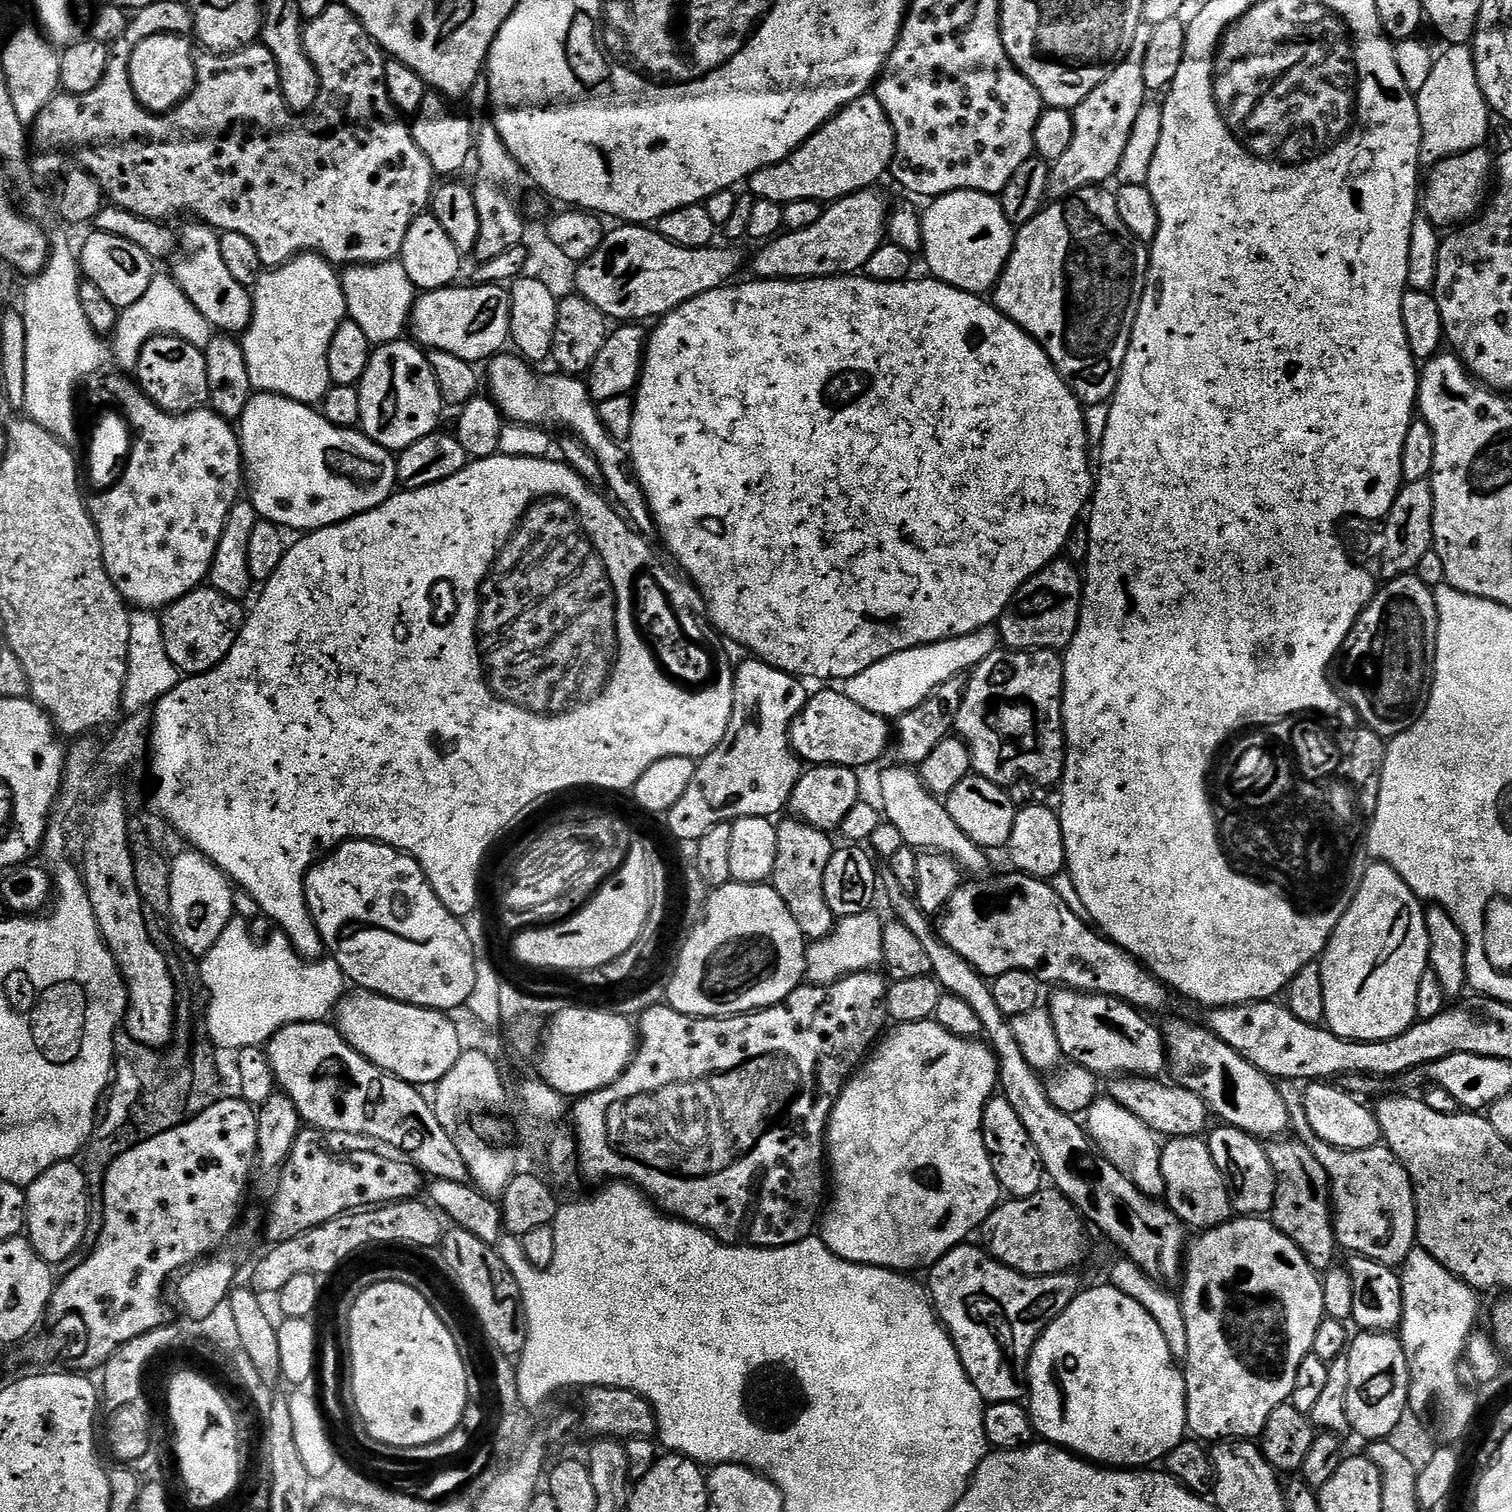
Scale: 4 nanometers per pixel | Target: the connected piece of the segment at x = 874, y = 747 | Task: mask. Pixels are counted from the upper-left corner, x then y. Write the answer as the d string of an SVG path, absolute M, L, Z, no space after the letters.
M825 688L825 692L813 691L798 718L794 718L790 730L792 749L808 766L833 764L863 770L867 764L878 763L893 743L893 725L885 717L862 710L858 702L850 702L843 690Z

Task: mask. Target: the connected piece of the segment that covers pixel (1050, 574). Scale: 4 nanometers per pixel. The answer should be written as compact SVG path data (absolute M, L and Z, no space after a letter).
M1057 558L1038 570L1030 579L1018 589L1014 598L1008 603L1008 609L1004 611L1003 616L998 621L998 631L1003 647L1017 652L1029 652L1037 648L1038 650L1050 650L1051 652L1060 652L1067 648L1068 643L1074 638L1078 630L1080 621L1080 604L1084 600L1084 582L1082 572L1077 565L1073 564L1067 558Z

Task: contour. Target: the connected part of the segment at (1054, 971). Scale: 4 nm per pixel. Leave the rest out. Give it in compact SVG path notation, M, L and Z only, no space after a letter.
M1008 870L1005 876L984 880L981 884L961 883L960 889L946 902L934 924L936 935L954 954L962 954L970 966L985 978L995 978L1010 970L1032 972L1045 985L1070 988L1074 992L1093 992L1096 996L1112 996L1125 1000L1133 1008L1145 1013L1164 1012L1168 1008L1169 989L1157 980L1140 961L1126 950L1112 943L1107 936L1080 919L1066 902L1056 894L1047 880L1025 876L1023 872Z

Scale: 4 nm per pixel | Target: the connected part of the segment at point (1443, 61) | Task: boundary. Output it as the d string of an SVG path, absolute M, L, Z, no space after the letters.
M1450 44L1443 50L1445 52L1441 56L1439 53L1433 59L1426 86L1415 93L1418 118L1424 135L1422 152L1432 162L1481 147L1488 136L1488 116L1490 117L1482 86L1478 86L1471 47L1466 44Z

